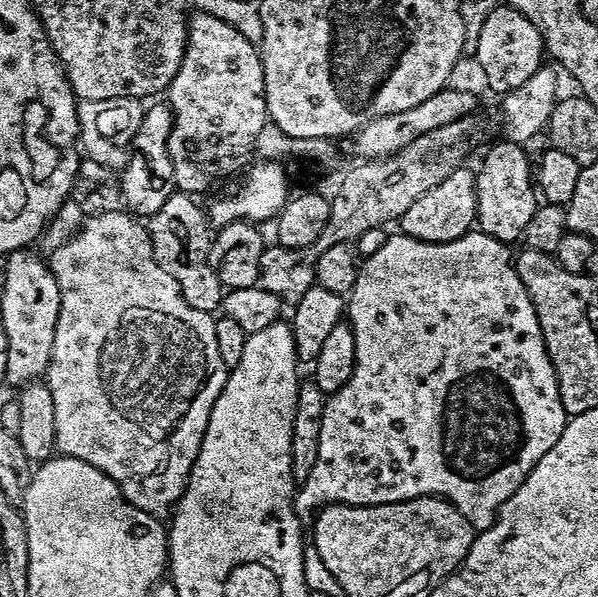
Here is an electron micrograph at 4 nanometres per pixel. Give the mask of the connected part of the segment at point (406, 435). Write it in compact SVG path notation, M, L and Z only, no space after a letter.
M471 230L459 240L452 242L444 242L443 244L429 244L423 240L417 240L405 234L397 234L398 236L390 236L367 260L361 261L358 277L353 288L348 293L348 323L350 329L354 332L354 341L356 342L356 359L354 359L354 373L352 378L348 378L348 382L340 391L333 393L327 399L326 409L324 410L324 418L320 426L320 438L318 439L318 457L312 466L312 470L308 474L308 478L301 481L300 487L296 492L296 504L299 509L306 508L309 504L318 504L317 506L325 506L328 504L352 504L355 506L365 506L368 504L399 504L405 500L411 500L417 496L441 496L443 500L450 503L460 510L460 514L464 514L464 518L468 518L468 522L475 530L483 528L491 528L495 520L498 519L498 512L502 509L502 504L508 502L508 498L517 490L524 482L526 475L536 466L536 462L540 462L540 458L544 458L544 454L548 454L548 450L552 450L552 446L556 446L556 438L560 438L560 434L566 429L566 421L568 419L564 406L560 402L560 390L558 389L558 379L554 373L552 362L548 358L548 350L546 343L542 337L540 330L540 322L538 315L534 309L532 298L528 294L528 290L524 286L524 282L518 276L518 272L514 269L514 260L512 252L505 243L488 235L481 230Z

